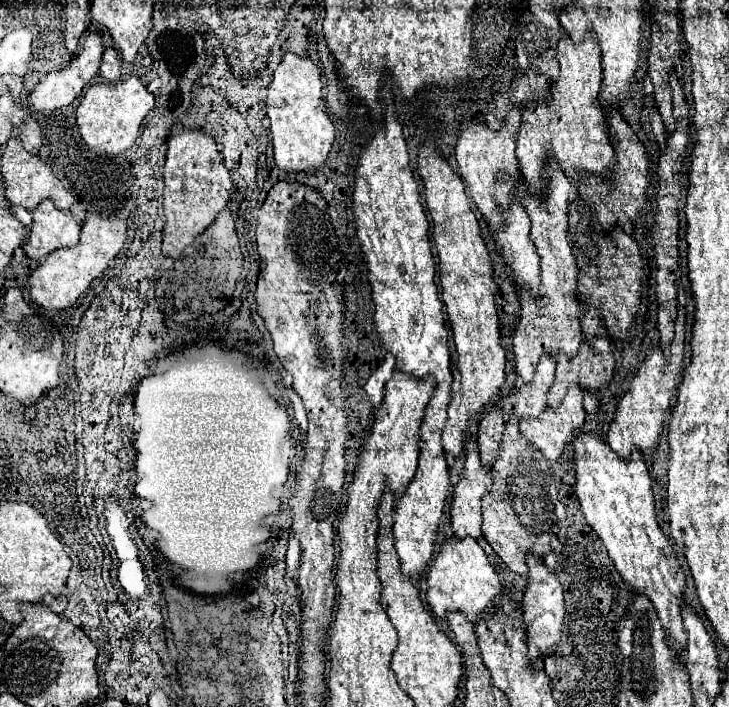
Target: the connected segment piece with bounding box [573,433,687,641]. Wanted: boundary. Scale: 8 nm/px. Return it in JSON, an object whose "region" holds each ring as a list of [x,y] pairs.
{"region":[[[593,433],[579,435],[573,445],[577,463],[575,495],[581,501],[581,511],[589,527],[605,545],[609,559],[615,563],[631,593],[645,595],[653,603],[665,629],[665,637],[669,641],[687,641],[681,619],[685,573],[669,537],[659,529],[651,493],[651,475],[641,453],[633,451],[633,457],[623,461],[599,435]]]}

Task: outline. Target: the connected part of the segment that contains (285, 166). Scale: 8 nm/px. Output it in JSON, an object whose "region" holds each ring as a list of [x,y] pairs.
{"region":[[[291,51],[283,55],[265,99],[267,117],[271,121],[271,139],[275,165],[283,171],[309,171],[319,169],[331,151],[335,141],[335,129],[325,113],[321,101],[321,77],[319,69],[311,59],[299,57]]]}

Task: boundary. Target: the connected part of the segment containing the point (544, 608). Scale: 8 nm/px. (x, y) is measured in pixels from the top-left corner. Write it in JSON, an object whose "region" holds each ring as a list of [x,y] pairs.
{"region":[[[527,555],[527,567],[529,567],[529,585],[523,597],[523,619],[527,623],[527,645],[529,655],[533,663],[543,659],[545,655],[553,653],[561,641],[563,635],[563,619],[565,619],[565,603],[563,603],[563,587],[557,581],[557,575],[553,575],[545,563],[533,555]]]}

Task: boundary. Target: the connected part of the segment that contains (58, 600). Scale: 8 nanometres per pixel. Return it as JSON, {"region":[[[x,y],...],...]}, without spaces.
{"region":[[[45,595],[43,597],[43,603],[53,611],[53,613],[57,613],[57,615],[61,615],[63,611],[65,611],[65,607],[67,607],[67,597],[53,597],[53,595]]]}

